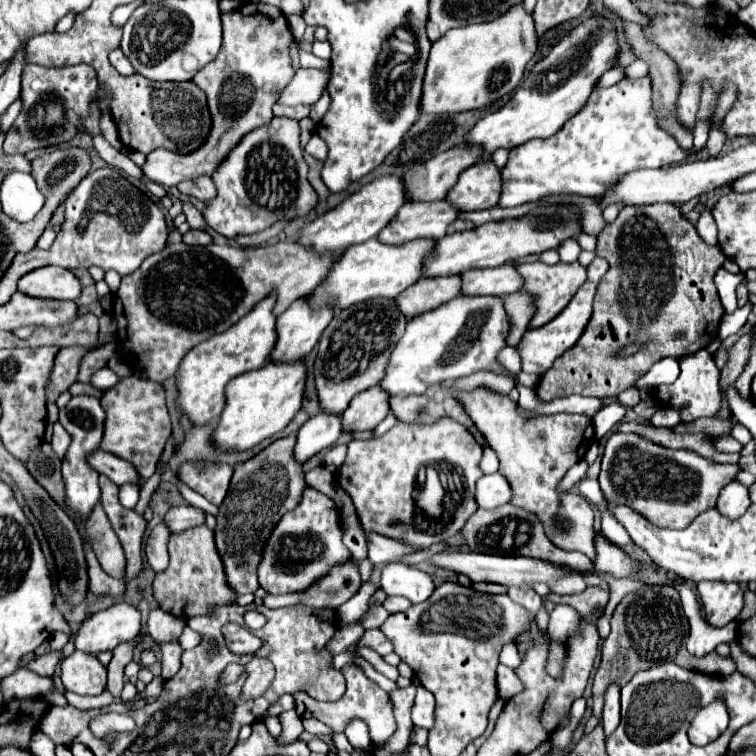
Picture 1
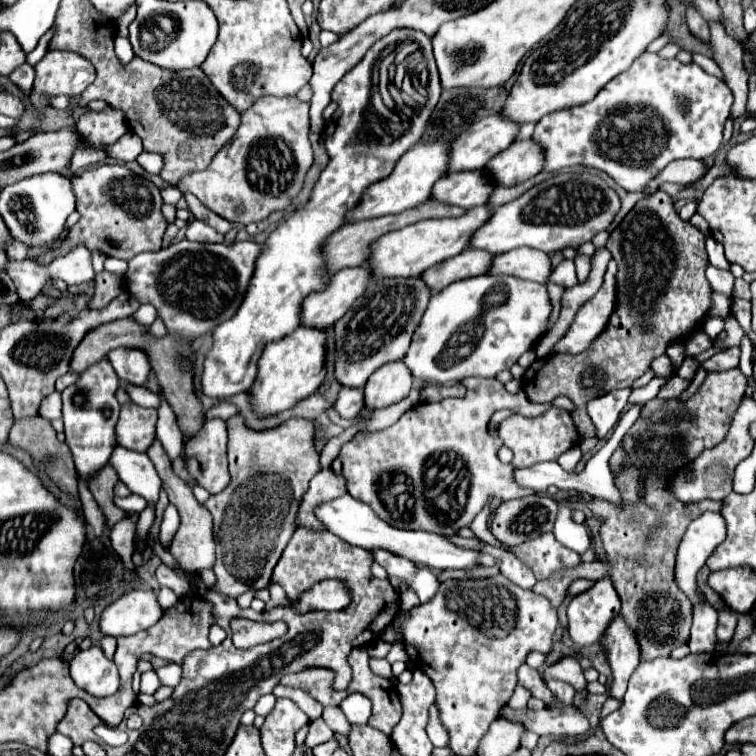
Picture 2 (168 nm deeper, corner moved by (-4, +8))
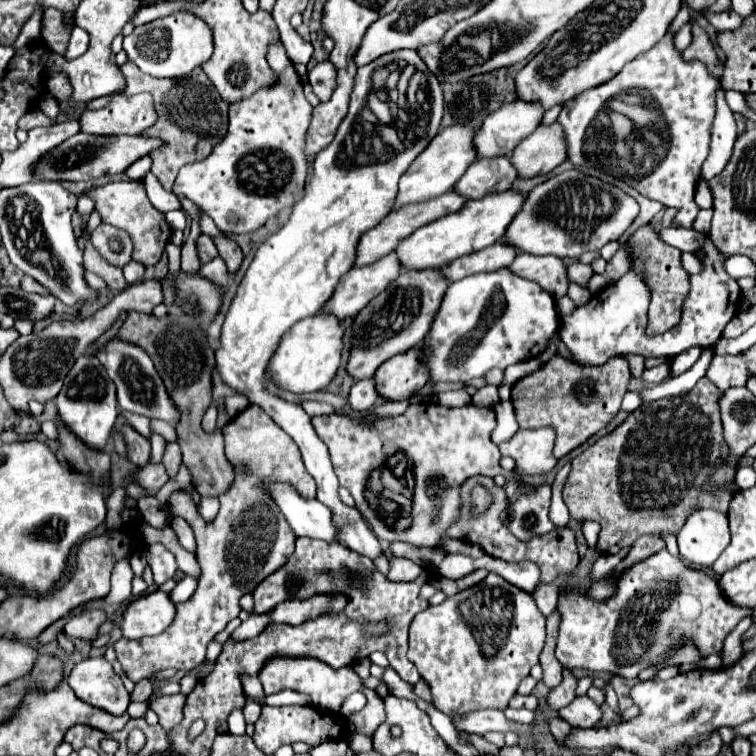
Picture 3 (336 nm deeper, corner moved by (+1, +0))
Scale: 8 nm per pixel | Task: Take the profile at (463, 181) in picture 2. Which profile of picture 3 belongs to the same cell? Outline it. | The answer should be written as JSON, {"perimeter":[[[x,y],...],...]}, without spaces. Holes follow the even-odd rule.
{"perimeter":[[[507,157],[497,159],[477,159],[469,165],[465,175],[455,183],[453,191],[467,201],[471,199],[483,199],[493,193],[507,191],[511,183],[515,181],[517,171],[513,171],[513,165]]]}

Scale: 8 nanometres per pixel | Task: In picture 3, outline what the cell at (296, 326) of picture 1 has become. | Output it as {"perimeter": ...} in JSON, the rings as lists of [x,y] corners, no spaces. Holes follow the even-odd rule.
{"perimeter":[[[395,253],[379,259],[377,263],[365,267],[353,267],[347,271],[333,293],[333,297],[323,305],[323,313],[335,315],[339,321],[347,317],[355,317],[369,299],[377,297],[397,275],[399,275],[399,259]]]}

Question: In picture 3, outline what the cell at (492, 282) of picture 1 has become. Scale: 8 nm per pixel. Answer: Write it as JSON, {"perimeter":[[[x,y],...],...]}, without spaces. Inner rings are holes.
{"perimeter":[[[519,253],[509,265],[509,271],[537,283],[553,297],[563,297],[567,293],[567,269],[561,259],[553,255],[525,255]]]}

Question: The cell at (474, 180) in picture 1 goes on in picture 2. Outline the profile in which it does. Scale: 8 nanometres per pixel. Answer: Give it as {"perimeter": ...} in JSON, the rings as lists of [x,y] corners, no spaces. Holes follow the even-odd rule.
{"perimeter":[[[534,139],[514,141],[506,151],[490,159],[486,171],[496,185],[518,185],[542,171],[542,147]]]}

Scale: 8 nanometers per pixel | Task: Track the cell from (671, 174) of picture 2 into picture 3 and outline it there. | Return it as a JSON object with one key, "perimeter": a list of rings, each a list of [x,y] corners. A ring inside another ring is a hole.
{"perimeter":[[[717,89],[717,115],[713,121],[713,139],[711,139],[711,153],[705,159],[699,181],[711,181],[725,169],[733,155],[733,143],[737,139],[737,129],[735,129],[735,119],[733,111],[729,109],[725,101],[725,89]]]}

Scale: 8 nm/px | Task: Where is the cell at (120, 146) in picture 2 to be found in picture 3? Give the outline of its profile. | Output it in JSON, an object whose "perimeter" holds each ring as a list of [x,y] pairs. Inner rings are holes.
{"perimeter":[[[77,133],[71,139],[63,141],[59,147],[49,151],[45,157],[41,157],[33,167],[33,181],[89,181],[95,177],[103,175],[113,175],[113,173],[123,173],[131,163],[147,155],[149,151],[157,149],[161,143],[157,139],[147,139],[147,137],[129,137],[129,135],[119,135],[119,137],[99,137],[99,135],[87,135],[87,133]]]}

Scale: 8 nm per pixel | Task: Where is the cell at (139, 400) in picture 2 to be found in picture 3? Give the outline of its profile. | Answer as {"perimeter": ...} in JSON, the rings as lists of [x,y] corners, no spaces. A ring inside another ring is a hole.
{"perimeter":[[[151,419],[151,431],[163,435],[167,441],[175,441],[175,429],[171,423],[161,421],[161,419]]]}

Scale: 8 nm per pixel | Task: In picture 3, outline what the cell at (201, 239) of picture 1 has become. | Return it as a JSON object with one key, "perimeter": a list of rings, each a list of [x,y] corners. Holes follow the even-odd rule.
{"perimeter":[[[199,235],[197,239],[197,255],[199,255],[199,261],[201,263],[207,263],[211,259],[215,259],[219,253],[217,253],[217,247],[213,243],[213,239],[209,235]]]}

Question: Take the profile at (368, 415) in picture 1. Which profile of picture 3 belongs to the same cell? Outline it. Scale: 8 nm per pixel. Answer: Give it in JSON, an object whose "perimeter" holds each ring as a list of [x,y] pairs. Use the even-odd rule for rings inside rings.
{"perimeter":[[[413,349],[385,361],[373,379],[383,399],[407,401],[429,381],[429,375],[427,367],[419,361],[419,349]]]}

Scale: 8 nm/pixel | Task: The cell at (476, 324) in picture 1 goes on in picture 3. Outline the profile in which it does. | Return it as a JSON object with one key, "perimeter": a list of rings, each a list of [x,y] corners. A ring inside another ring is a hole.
{"perimeter":[[[509,269],[489,275],[469,275],[447,287],[423,341],[425,351],[421,351],[421,357],[431,381],[469,383],[495,367],[507,369],[509,365],[539,357],[559,327],[555,299],[537,287],[537,283],[513,275]]]}

